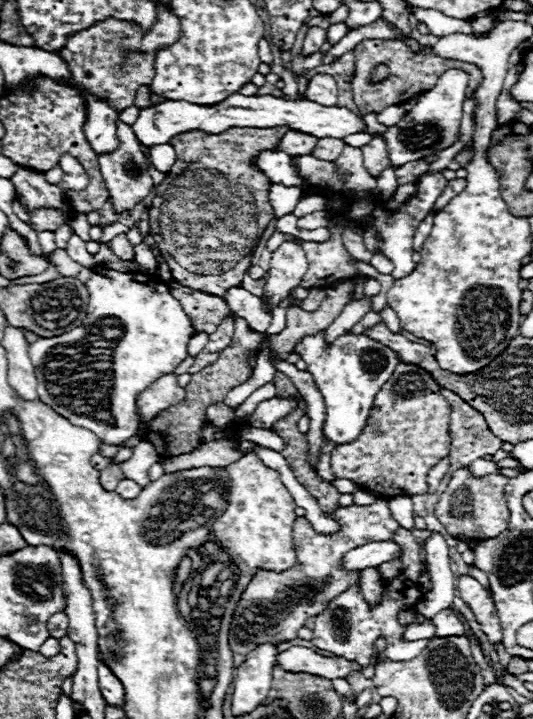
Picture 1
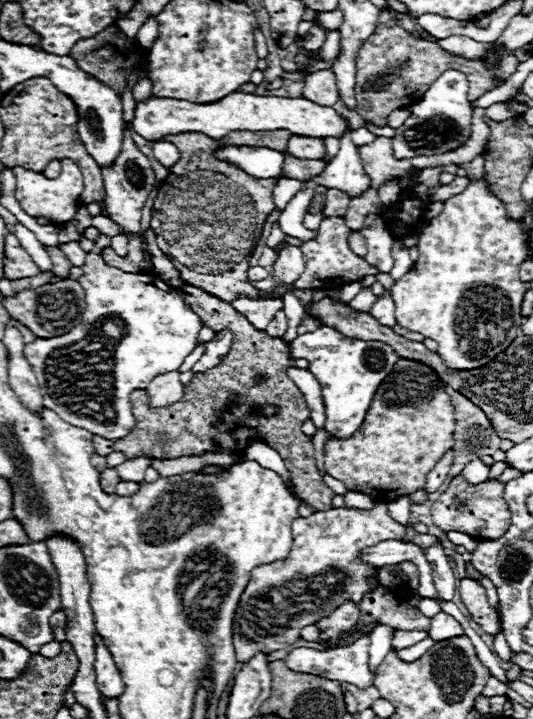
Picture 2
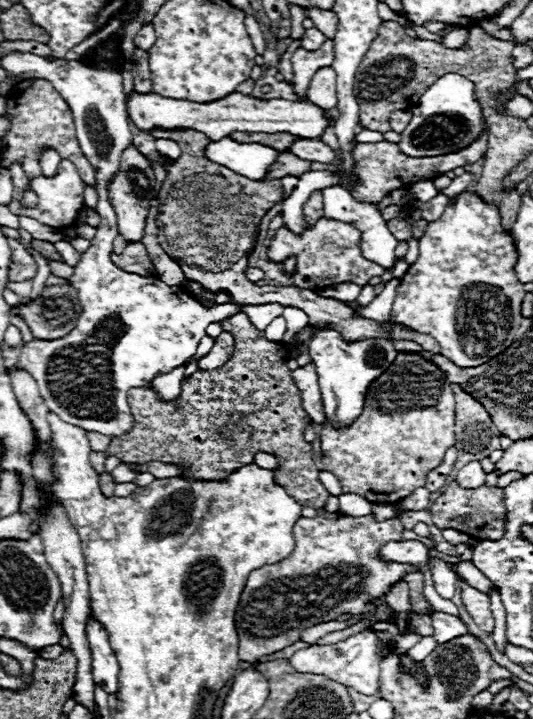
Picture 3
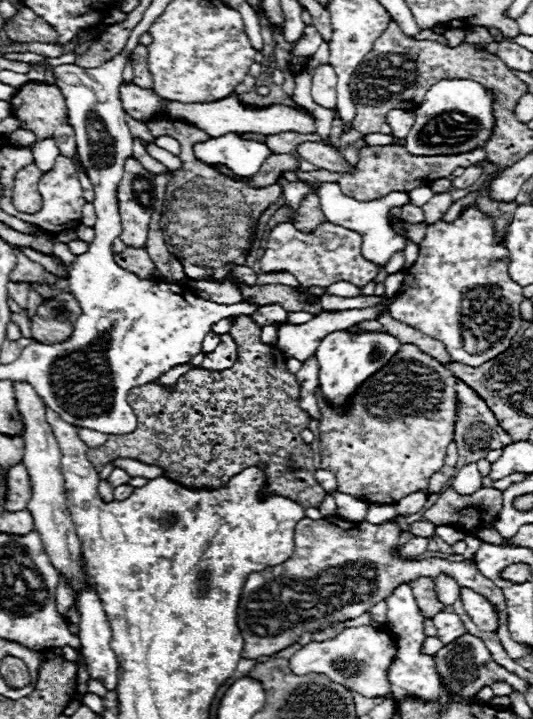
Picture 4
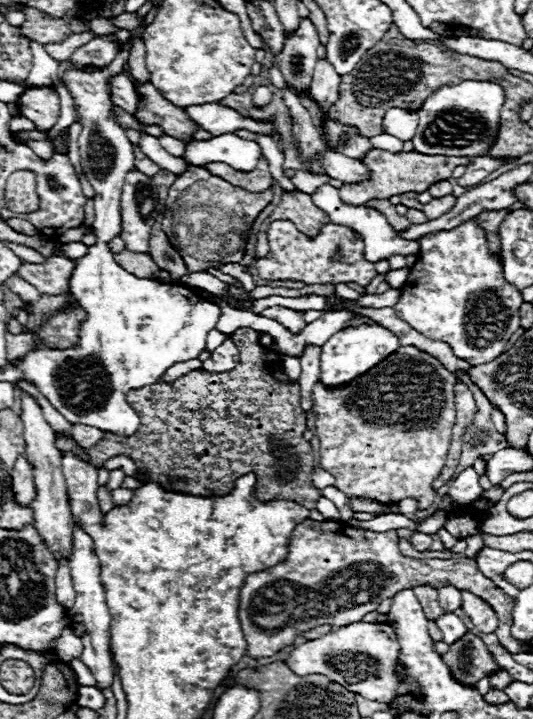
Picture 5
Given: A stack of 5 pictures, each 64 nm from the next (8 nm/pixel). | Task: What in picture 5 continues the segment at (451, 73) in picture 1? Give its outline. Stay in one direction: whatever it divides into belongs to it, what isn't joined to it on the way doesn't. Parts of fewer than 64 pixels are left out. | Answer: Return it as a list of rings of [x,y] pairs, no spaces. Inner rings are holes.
[[[464,80],[454,86],[440,86],[416,112],[418,128],[416,136],[412,136],[414,152],[432,156],[484,156],[496,140],[502,104],[504,92],[492,82]]]

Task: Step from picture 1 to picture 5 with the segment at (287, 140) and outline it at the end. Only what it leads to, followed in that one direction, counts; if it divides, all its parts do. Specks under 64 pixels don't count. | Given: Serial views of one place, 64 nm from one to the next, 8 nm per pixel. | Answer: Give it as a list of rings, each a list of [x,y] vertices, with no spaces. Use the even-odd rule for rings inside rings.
[[[324,150],[322,158],[318,158],[318,164],[332,176],[338,178],[340,182],[360,182],[368,178],[368,168],[360,160],[352,160],[340,152]]]

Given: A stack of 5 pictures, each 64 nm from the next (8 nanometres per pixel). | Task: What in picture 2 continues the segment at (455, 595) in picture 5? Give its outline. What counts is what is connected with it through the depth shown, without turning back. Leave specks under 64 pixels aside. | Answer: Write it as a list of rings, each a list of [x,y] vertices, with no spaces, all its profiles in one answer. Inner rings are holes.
[[[436,540],[424,552],[426,552],[426,560],[432,568],[432,578],[434,578],[438,598],[444,602],[450,602],[454,592],[456,592],[456,576],[454,576],[454,570],[450,566],[448,556],[444,554],[444,546],[440,544],[440,540]]]

